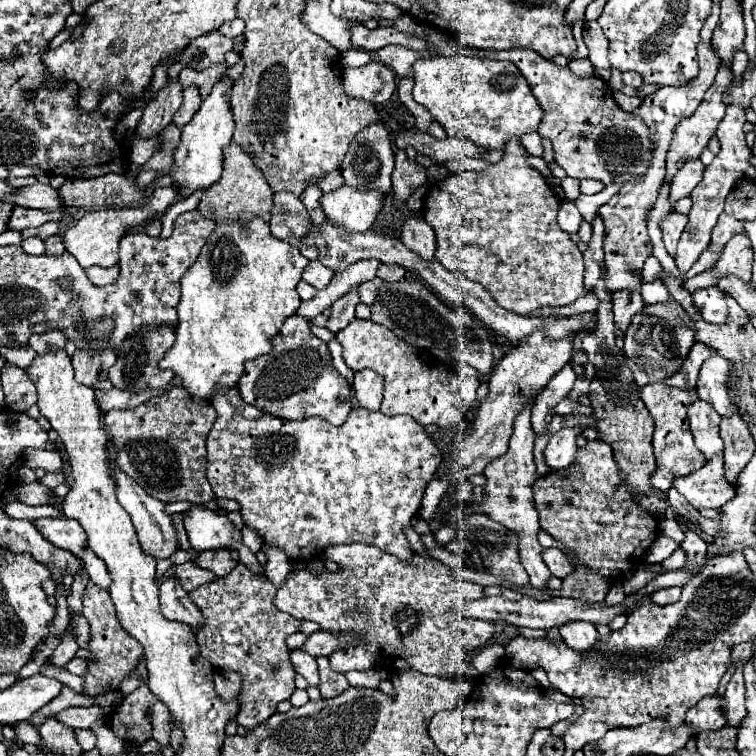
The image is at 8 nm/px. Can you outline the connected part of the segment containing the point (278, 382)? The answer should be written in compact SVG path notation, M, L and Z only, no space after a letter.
M290 316L284 322L284 326L280 328L280 334L276 334L276 338L272 338L272 350L268 354L244 364L244 374L240 376L238 392L246 404L254 406L254 402L256 402L256 408L266 410L268 414L272 414L276 418L284 418L284 420L302 420L302 418L318 416L318 418L324 418L326 422L330 422L332 426L342 426L350 414L350 386L334 370L334 366L330 362L328 346L310 332L308 322L300 316Z

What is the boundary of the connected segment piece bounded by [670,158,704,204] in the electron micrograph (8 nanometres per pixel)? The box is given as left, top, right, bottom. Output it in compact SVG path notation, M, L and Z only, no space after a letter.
M692 158L692 162L684 162L684 166L680 168L680 174L672 178L670 202L674 204L676 200L690 196L690 192L700 184L702 174L704 174L704 164L700 162L700 158Z

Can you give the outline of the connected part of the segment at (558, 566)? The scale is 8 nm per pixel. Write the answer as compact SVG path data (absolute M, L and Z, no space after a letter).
M544 548L542 558L552 570L552 576L564 580L568 574L572 574L572 562L558 548Z

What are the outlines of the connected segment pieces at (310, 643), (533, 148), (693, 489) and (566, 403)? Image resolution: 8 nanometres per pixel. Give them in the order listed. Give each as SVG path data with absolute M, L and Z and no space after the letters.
M318 630L318 632L308 636L308 640L300 646L300 650L304 650L306 654L316 658L316 656L330 656L336 648L346 646L346 644L348 644L348 634L334 636L334 634L328 634L324 630Z
M530 132L530 134L526 134L526 136L522 136L522 140L520 140L524 146L526 146L526 150L532 154L532 156L542 156L542 140L540 140L540 134L538 132Z
M712 458L712 462L706 462L700 470L694 470L692 474L686 474L684 478L674 478L672 486L696 508L720 508L728 500L734 498L734 488L724 478L724 458Z
M564 398L560 402L560 406L556 406L556 414L572 414L572 412L592 414L592 408L590 406L582 406L582 404L574 404L570 398Z

